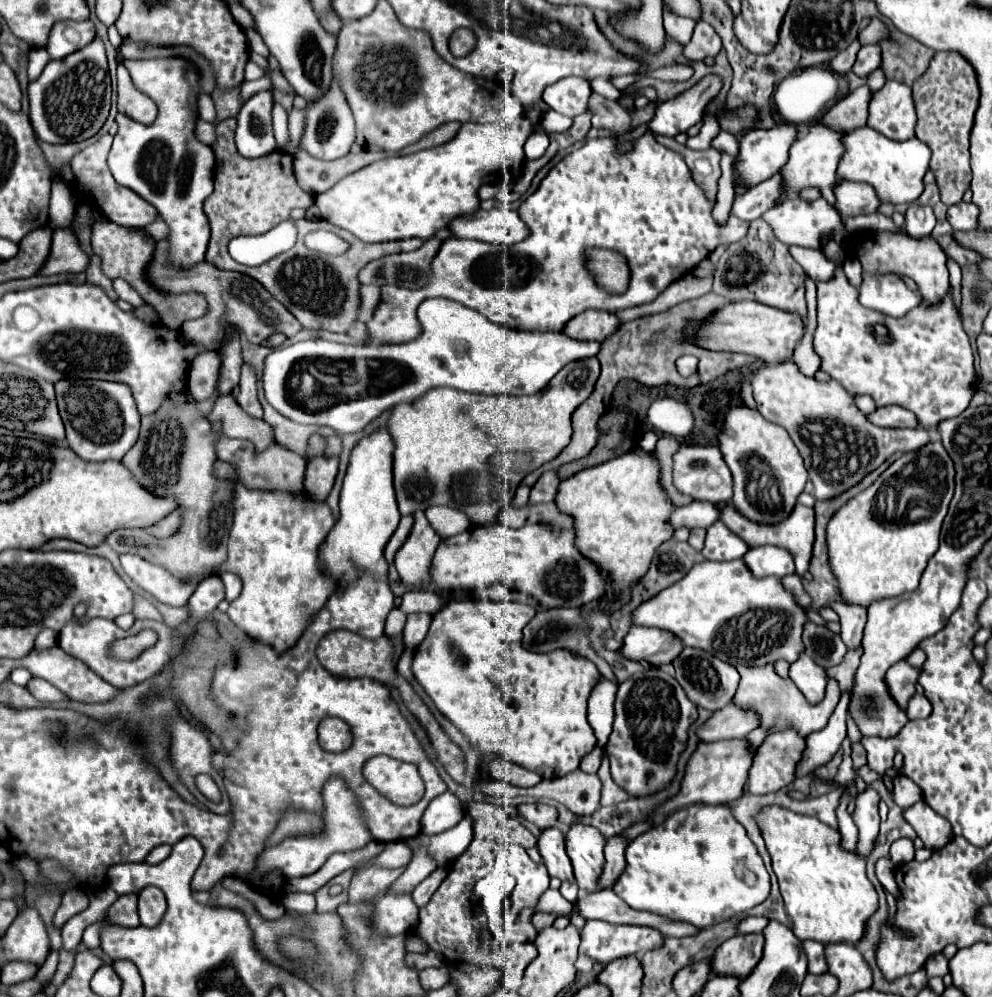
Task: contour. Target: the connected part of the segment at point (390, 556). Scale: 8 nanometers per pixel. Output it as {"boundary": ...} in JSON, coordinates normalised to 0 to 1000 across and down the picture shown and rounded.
{"boundary":[[[406,518],[404,524],[402,524],[402,528],[400,528],[400,532],[398,532],[398,536],[394,538],[394,542],[392,542],[390,550],[388,550],[390,564],[396,564],[398,562],[398,554],[406,548],[406,544],[410,542],[414,530],[416,530],[416,518]]]}

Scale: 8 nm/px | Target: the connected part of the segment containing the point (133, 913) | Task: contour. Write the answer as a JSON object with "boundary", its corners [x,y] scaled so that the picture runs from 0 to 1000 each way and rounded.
{"boundary":[[[138,897],[120,899],[109,912],[109,919],[113,925],[121,929],[140,929]]]}

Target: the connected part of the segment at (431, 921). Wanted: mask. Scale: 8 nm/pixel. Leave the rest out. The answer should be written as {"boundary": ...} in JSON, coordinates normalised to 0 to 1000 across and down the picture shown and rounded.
{"boundary":[[[479,841],[475,849],[455,867],[453,879],[445,885],[436,901],[432,903],[430,909],[422,911],[422,925],[418,929],[418,935],[432,947],[434,953],[445,955],[453,967],[463,967],[463,965],[477,965],[477,967],[491,967],[491,969],[501,969],[507,975],[513,975],[521,981],[527,979],[527,973],[531,967],[539,961],[539,947],[529,945],[529,947],[513,947],[513,951],[505,953],[491,953],[485,949],[481,933],[477,931],[475,923],[475,913],[473,913],[473,893],[479,883],[487,881],[491,875],[497,873],[497,863],[499,863],[499,853],[501,845],[495,845],[495,851],[491,851],[493,843],[483,843]]]}

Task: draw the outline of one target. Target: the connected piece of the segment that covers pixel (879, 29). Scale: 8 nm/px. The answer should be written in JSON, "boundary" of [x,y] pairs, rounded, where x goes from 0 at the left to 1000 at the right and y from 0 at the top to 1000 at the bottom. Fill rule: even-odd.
{"boundary":[[[878,20],[876,22],[876,26],[872,28],[872,30],[868,30],[866,32],[866,44],[868,46],[872,46],[872,44],[882,44],[882,42],[886,42],[888,38],[892,38],[894,36],[894,28],[892,28],[892,24],[888,22],[888,20]]]}

